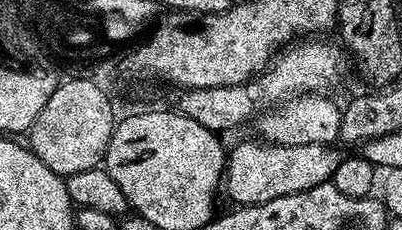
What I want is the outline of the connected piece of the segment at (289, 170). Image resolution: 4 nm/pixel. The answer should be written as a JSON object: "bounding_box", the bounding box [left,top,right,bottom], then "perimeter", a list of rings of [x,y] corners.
{"bounding_box":[224,139,343,206],"perimeter":[[[261,139],[246,140],[233,149],[226,157],[224,192],[231,196],[238,206],[272,202],[272,198],[284,198],[288,194],[300,194],[312,190],[312,186],[327,183],[333,177],[336,166],[343,159],[337,147],[324,144],[301,144],[284,146]]]}

